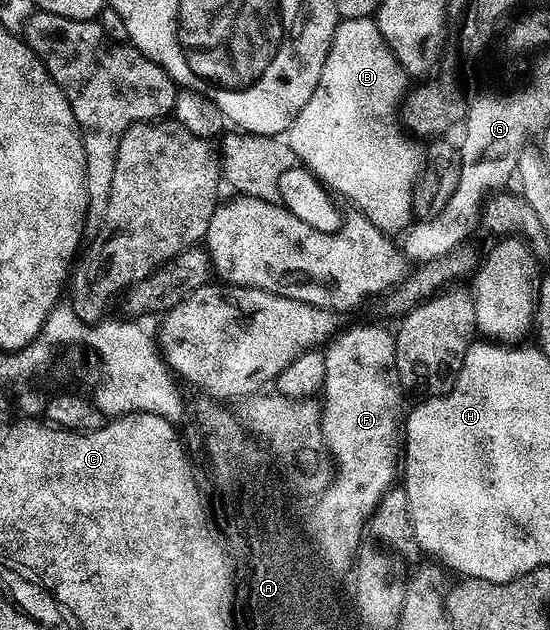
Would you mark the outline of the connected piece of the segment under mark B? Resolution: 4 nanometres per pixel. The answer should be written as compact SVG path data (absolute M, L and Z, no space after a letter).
M345 18L337 21L336 31L330 44L330 52L326 56L326 64L322 64L322 76L318 80L318 88L314 92L314 96L310 96L310 100L306 100L306 108L302 108L302 112L298 112L294 124L286 131L286 139L290 144L290 148L296 153L297 159L305 167L308 167L329 191L336 194L338 192L342 197L349 198L356 205L353 207L359 213L365 214L376 227L389 236L396 236L396 233L399 235L401 232L407 231L413 221L412 198L416 195L416 188L424 169L426 157L422 146L415 142L417 139L402 125L402 107L405 105L406 95L410 90L408 82L410 83L409 74L406 73L402 68L402 64L396 59L396 53L388 46L382 32L376 27L372 18Z

